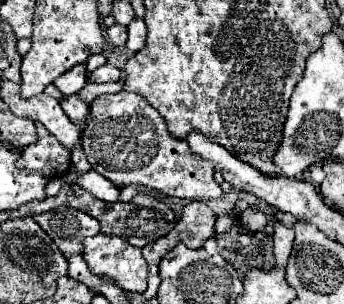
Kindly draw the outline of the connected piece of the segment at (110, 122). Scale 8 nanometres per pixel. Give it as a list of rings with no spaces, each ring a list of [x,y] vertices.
[[[122,90],[96,98],[90,104],[90,118],[82,130],[82,148],[92,168],[112,180],[118,188],[142,182],[166,196],[184,200],[214,200],[222,196],[222,188],[214,182],[212,164],[196,158],[186,142],[172,138],[164,118],[138,94]]]

